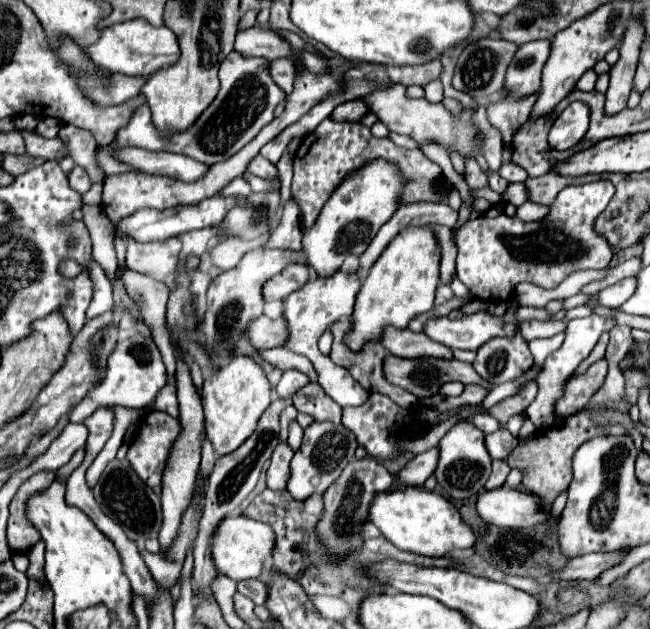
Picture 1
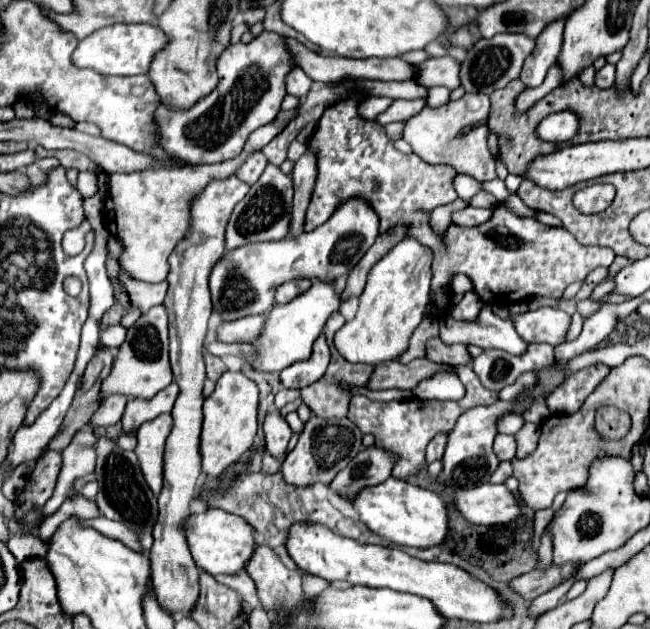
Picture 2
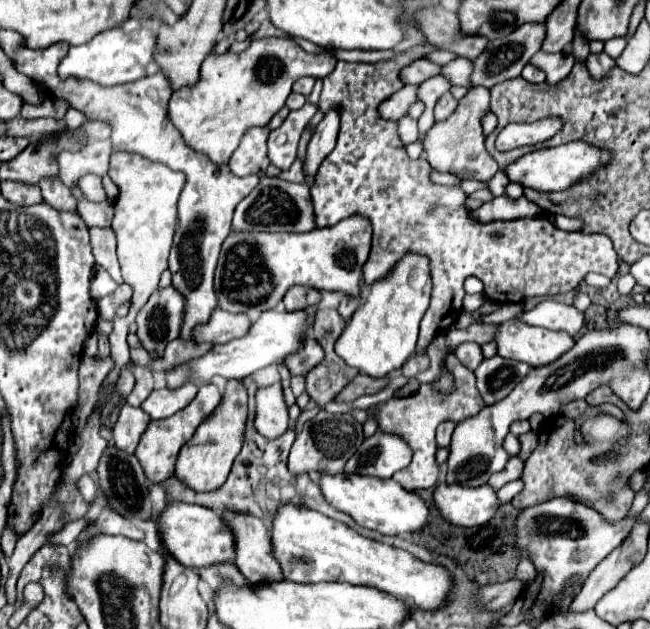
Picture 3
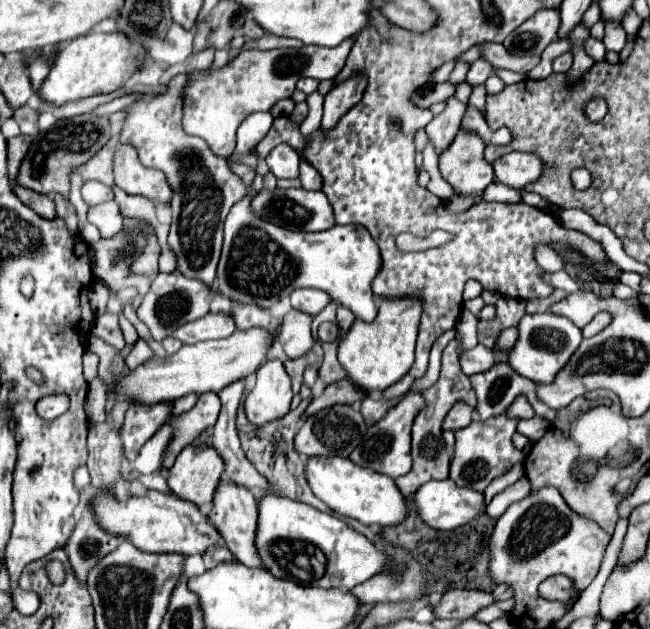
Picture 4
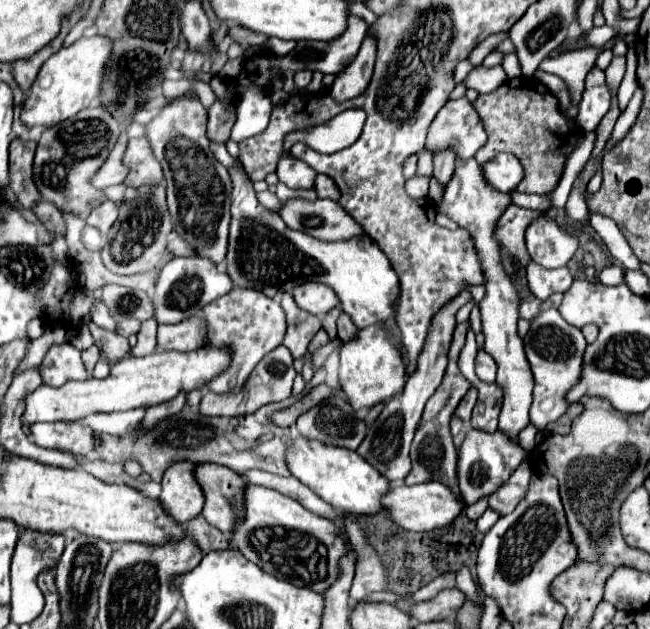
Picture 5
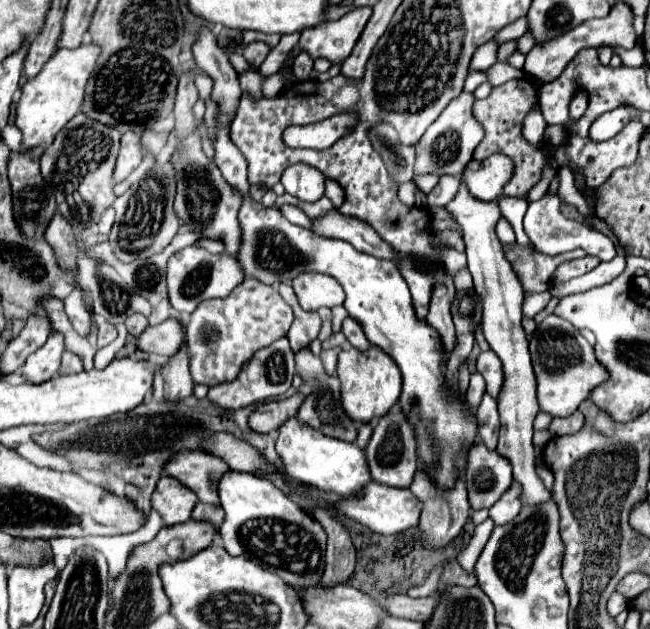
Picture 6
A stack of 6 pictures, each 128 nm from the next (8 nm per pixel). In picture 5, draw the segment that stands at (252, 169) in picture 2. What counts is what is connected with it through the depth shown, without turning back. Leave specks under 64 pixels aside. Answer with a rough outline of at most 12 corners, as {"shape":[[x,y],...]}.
{"shape":[[256,86],[238,100],[232,140],[268,128],[272,102]]}

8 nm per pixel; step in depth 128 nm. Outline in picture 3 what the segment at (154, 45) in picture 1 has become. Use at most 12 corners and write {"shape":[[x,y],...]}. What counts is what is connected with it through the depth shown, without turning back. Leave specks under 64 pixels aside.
{"shape":[[110,28],[70,46],[60,78],[102,86],[146,76],[156,36]]}

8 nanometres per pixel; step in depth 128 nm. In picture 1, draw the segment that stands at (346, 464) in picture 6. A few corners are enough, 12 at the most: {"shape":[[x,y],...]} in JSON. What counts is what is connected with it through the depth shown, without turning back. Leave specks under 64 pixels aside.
{"shape":[[424,488],[374,498],[370,522],[400,550],[448,556],[474,530]]}

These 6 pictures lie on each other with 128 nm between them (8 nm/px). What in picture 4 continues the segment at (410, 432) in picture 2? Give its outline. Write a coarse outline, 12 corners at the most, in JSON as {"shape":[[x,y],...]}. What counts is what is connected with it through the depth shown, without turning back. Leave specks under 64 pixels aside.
{"shape":[[458,342],[442,354],[438,382],[412,426],[404,496],[448,478],[442,420],[456,402],[476,408],[476,392],[458,364]]}

